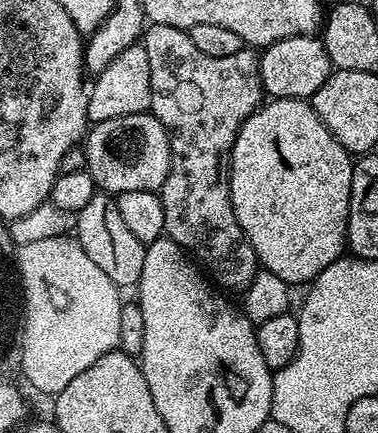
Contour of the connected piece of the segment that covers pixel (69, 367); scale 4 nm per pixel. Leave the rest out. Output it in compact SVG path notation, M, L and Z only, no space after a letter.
M62 236L53 239L34 241L33 244L25 244L18 247L19 253L19 277L18 281L25 285L30 298L30 322L27 324L27 340L26 340L26 363L21 367L21 373L27 377L27 382L35 390L40 390L43 394L54 396L60 394L65 388L65 384L69 384L69 380L73 380L76 376L81 376L81 372L85 372L93 364L97 364L97 360L101 360L101 356L105 356L111 350L116 349L121 336L121 308L124 299L119 298L121 294L120 287L113 284L113 280L109 280L109 276L105 276L105 272L101 272L101 268L97 268L97 264L93 264L93 260L89 260L89 256L85 252L85 248L81 248L78 240L71 236Z

